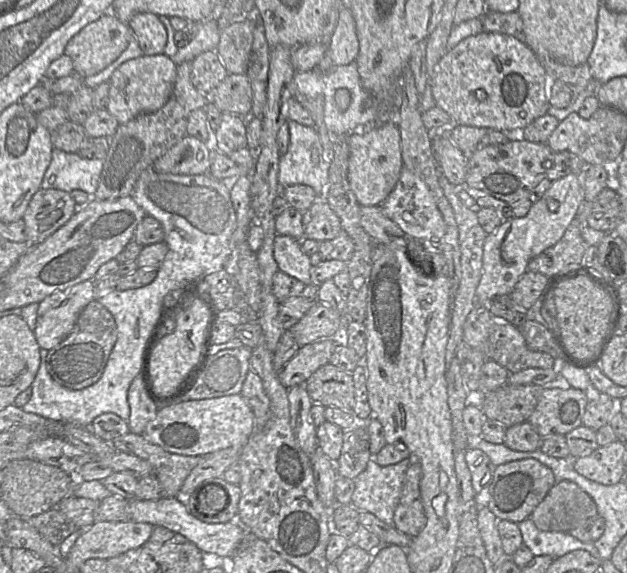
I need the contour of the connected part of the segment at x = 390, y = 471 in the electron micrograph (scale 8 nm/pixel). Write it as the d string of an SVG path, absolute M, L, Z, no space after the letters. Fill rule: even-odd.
M412 456L399 463L381 467L371 458L366 469L354 480L351 505L370 512L389 526L394 526L394 511L399 503L405 473Z

